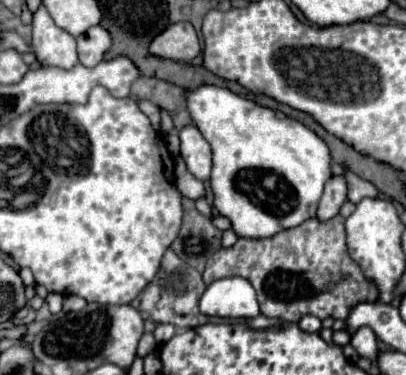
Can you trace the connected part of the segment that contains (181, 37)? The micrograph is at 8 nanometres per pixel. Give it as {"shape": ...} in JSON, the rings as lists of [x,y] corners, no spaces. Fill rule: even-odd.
{"shape":[[[190,22],[170,24],[160,36],[150,44],[150,52],[160,58],[170,58],[178,62],[190,62],[202,54],[200,40]]]}

